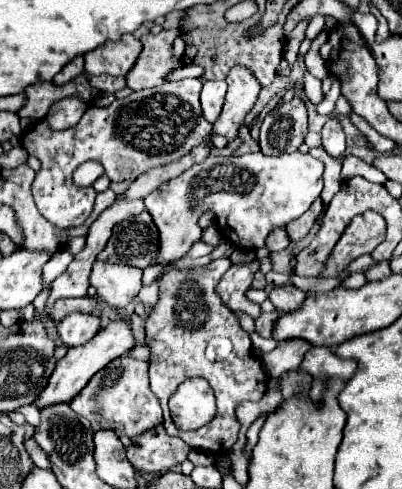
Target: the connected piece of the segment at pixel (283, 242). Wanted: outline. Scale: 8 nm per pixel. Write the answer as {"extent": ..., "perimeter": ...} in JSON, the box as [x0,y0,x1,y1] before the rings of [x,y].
{"extent":[266,228,288,252],"perimeter":[[[286,228],[272,230],[272,234],[266,238],[266,246],[270,248],[270,252],[278,252],[278,250],[286,248],[286,246],[288,246],[288,234],[286,234]]]}

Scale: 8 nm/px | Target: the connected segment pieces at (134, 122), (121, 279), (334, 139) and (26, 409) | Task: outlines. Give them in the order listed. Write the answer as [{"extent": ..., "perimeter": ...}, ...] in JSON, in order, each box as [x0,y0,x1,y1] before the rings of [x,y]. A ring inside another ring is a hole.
[{"extent":[20,78,212,228],"perimeter":[[[186,78],[178,82],[166,82],[150,90],[132,92],[130,96],[122,100],[114,100],[110,106],[104,106],[104,108],[90,106],[86,114],[82,116],[82,120],[68,130],[52,130],[46,120],[32,122],[32,126],[28,126],[22,132],[20,144],[30,156],[36,156],[42,162],[42,170],[36,174],[36,180],[32,184],[36,206],[40,198],[40,208],[38,208],[40,214],[58,228],[80,226],[90,216],[92,210],[68,210],[68,206],[52,206],[52,202],[66,204],[66,194],[68,194],[66,190],[68,190],[68,184],[72,182],[72,172],[86,160],[98,160],[112,182],[132,182],[140,174],[148,172],[150,168],[176,162],[184,154],[188,154],[192,148],[200,146],[200,142],[206,142],[212,134],[212,124],[208,124],[206,118],[202,116],[200,100],[198,100],[200,88],[202,88],[202,82],[198,78]]]},{"extent":[90,260,142,308],"perimeter":[[[96,260],[92,266],[92,272],[90,272],[90,286],[96,288],[98,298],[104,300],[106,304],[110,304],[114,308],[124,308],[138,296],[138,292],[142,288],[142,270],[128,266],[128,264],[110,264],[110,262]]]},{"extent":[322,116,346,158],"perimeter":[[[330,116],[330,120],[322,128],[322,146],[332,158],[342,158],[342,152],[346,148],[346,136],[336,116]]]},{"extent":[21,404,40,426],"perimeter":[[[34,404],[25,405],[21,407],[21,413],[24,415],[26,421],[33,426],[37,426],[40,422],[40,412]]]}]

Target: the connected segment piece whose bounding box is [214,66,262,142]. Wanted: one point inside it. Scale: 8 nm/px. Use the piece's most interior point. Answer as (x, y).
(243, 90)

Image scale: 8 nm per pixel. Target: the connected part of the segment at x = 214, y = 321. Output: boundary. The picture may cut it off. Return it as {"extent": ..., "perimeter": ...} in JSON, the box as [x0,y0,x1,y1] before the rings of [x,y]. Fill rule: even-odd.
{"extent":[146,258,266,456],"perimeter":[[[228,258],[214,260],[206,268],[172,270],[160,280],[160,300],[146,320],[146,346],[150,348],[150,390],[158,396],[164,410],[164,428],[170,436],[180,436],[194,450],[210,452],[216,456],[228,454],[236,444],[240,424],[234,418],[234,408],[244,400],[260,400],[266,390],[266,372],[260,358],[254,356],[250,336],[242,330],[232,310],[226,310],[214,292],[222,274],[230,268]],[[186,378],[206,378],[214,390],[218,410],[214,418],[198,430],[178,430],[168,412],[168,398],[176,386]]]}

